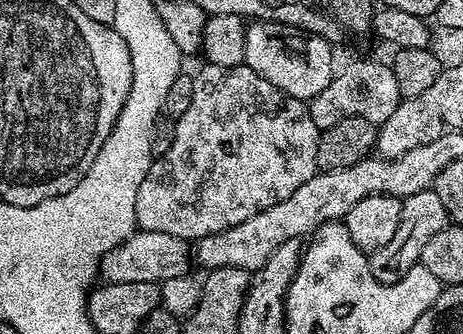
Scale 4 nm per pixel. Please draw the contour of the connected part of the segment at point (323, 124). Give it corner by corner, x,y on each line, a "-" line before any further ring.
387,61
352,62
341,74
340,71
333,73
330,84
326,84
326,88
322,88
322,92
308,102
308,111
314,124
322,131
334,128
338,120
346,120
350,116
377,124
385,122
394,116
394,108
398,108
401,100
398,80
394,80
394,72

